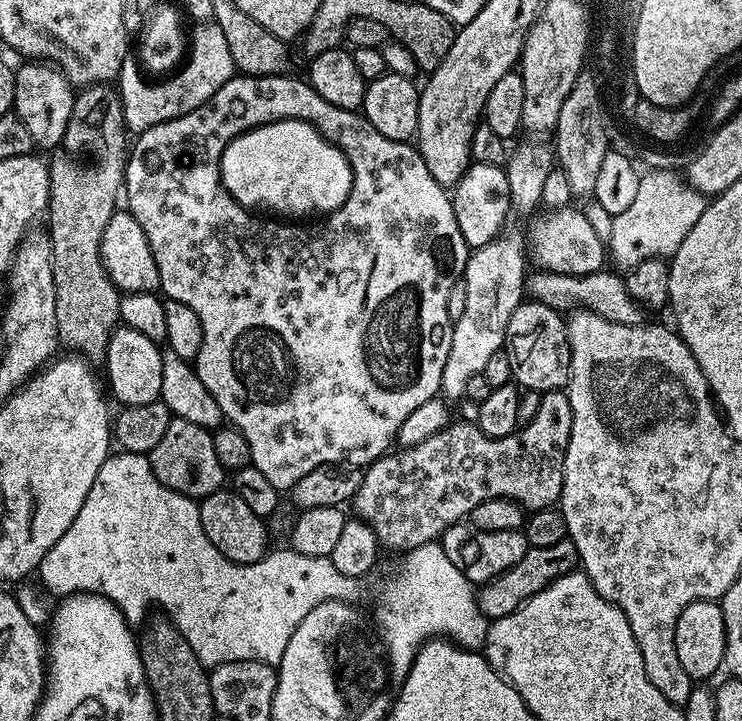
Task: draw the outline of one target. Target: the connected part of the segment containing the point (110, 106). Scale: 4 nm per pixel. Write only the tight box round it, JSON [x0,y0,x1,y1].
[50,82,130,353]

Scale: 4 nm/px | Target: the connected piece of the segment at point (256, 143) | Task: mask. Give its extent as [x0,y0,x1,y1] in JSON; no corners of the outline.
[220,120,352,218]

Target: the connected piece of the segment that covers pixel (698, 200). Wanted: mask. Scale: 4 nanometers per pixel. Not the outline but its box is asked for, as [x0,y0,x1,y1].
[628,170,709,258]

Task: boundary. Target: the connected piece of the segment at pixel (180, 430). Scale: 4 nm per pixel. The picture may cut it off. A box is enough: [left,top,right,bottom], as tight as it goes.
[150,418,226,498]

